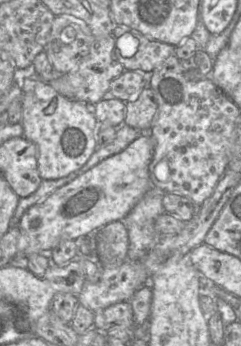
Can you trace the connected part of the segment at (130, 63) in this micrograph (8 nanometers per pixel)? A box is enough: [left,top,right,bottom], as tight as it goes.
[111,25,175,72]

